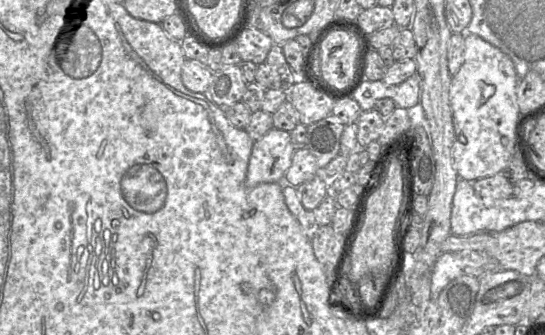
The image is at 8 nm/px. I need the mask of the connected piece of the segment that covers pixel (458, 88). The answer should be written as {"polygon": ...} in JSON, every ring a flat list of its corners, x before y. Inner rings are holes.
{"polygon":[[464,34,464,42,464,62,449,90,455,129,452,156,459,179,475,181,501,173,515,153,519,77,510,58,499,49,472,34]]}

